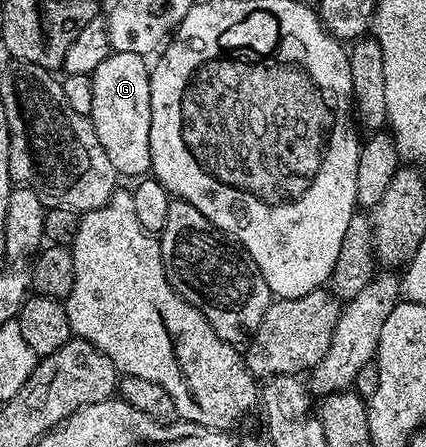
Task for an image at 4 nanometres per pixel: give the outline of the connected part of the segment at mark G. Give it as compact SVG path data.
M111 52L104 60L100 60L100 64L96 64L93 74L89 75L92 92L91 112L88 115L90 123L94 126L96 132L96 140L100 140L100 148L104 148L104 152L108 156L108 160L112 160L112 168L115 175L122 176L127 174L130 180L137 179L139 176L145 175L150 170L150 72L151 67L146 66L147 59L136 52Z

